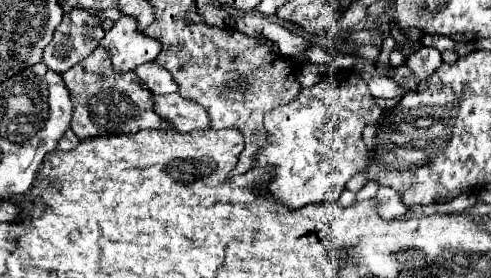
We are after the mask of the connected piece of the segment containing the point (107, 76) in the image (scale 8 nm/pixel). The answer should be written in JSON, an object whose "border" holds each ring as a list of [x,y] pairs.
{"border":[[[100,46],[94,50],[94,54],[90,54],[90,58],[66,70],[62,78],[74,104],[70,128],[80,140],[92,136],[132,134],[132,132],[152,130],[152,128],[160,128],[160,130],[170,128],[168,122],[160,120],[158,114],[154,114],[152,94],[146,90],[146,86],[142,86],[138,78],[134,78],[134,72],[114,74],[110,66],[110,58],[106,50],[100,50]]]}

